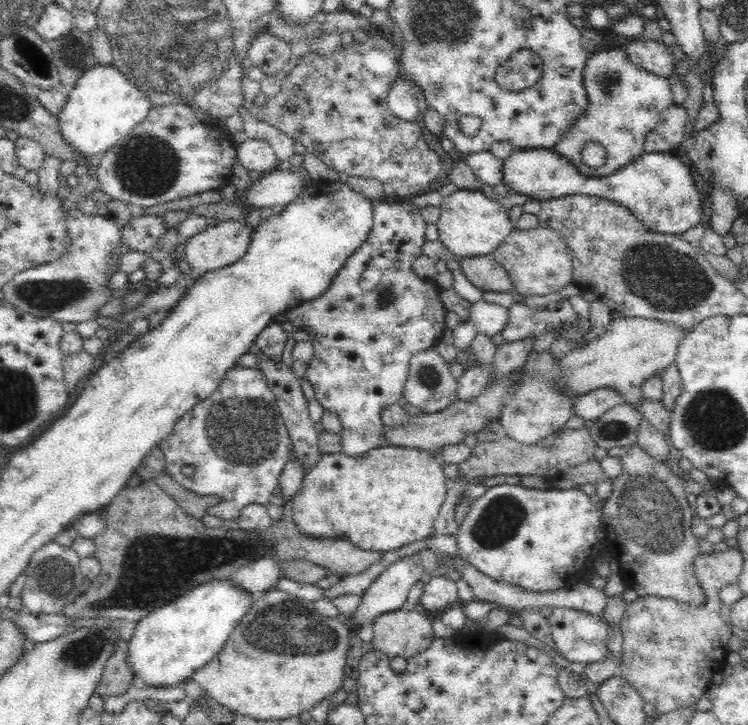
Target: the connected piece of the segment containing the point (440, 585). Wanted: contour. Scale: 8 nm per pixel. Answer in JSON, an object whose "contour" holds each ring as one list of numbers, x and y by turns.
{"contour":[[446,575,430,577,418,601,426,610,444,610,459,602,458,587]]}

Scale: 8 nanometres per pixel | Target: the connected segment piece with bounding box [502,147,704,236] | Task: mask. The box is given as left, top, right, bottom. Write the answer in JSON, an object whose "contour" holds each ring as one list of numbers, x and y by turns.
{"contour":[[516,147,513,154,503,161,503,183,511,193,527,195,536,200,554,200,574,194,586,194,596,198,604,198,616,201,617,204,630,210,638,222,653,232,676,235,686,232,700,224,704,214,702,192,696,186,696,180,692,176,692,168,684,162,680,156,670,152,645,152,640,157,632,160,617,172,604,177,586,177,568,160,557,154,555,150,524,150]]}

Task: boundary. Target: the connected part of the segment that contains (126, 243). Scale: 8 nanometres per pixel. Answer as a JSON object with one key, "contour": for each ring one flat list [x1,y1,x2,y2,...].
{"contour":[[135,214,127,226,120,226,122,246,126,250,141,250,148,254,157,240,169,228,161,220,161,216,148,214,148,216]]}

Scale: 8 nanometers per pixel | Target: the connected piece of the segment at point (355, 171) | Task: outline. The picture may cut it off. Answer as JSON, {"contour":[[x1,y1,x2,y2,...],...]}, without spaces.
{"contour":[[374,33,357,44,346,38,331,55,320,57,308,52,287,70,282,90,276,96,266,97,264,106,256,106,254,117,280,129,282,133,301,142,308,153,318,157,330,169,343,177,360,176,382,182,386,196,420,195,440,176,442,158,424,141,422,124,402,120,389,109,387,94,399,77,399,59,388,35]]}

